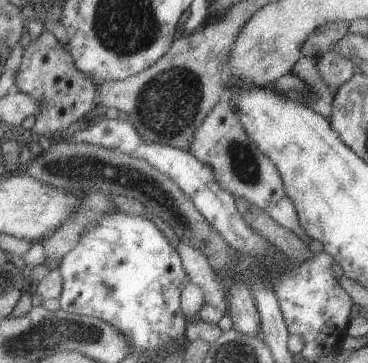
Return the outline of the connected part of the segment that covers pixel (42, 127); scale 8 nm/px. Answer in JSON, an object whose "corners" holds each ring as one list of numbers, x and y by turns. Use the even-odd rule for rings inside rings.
{"corners":[[40,34,36,40,30,38,28,46,22,54,22,64,16,72,16,82,20,94,28,94,38,104,40,112,34,116,34,128,40,138,52,138,60,136,60,130,66,130,72,122,82,118,94,104,98,96,98,88,94,82,84,76,70,56,70,52,56,42,52,34]]}

